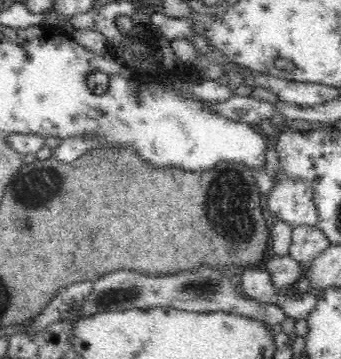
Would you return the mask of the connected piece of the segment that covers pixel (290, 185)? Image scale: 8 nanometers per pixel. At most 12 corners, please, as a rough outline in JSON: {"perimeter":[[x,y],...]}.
{"perimeter":[[280,168],[267,198],[267,218],[293,226],[319,219],[308,182]]}

